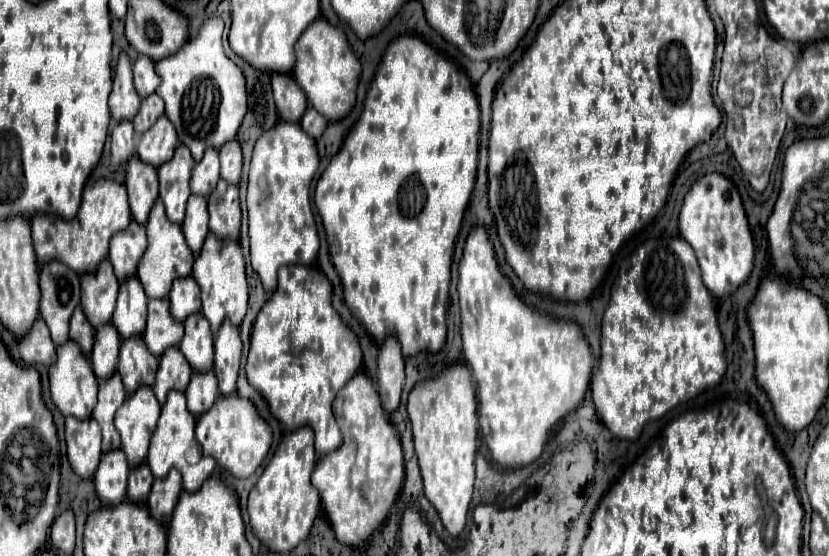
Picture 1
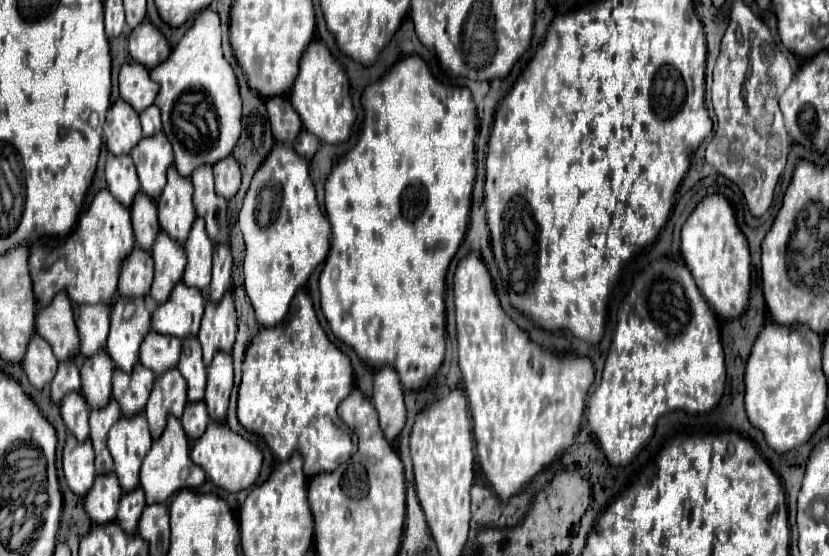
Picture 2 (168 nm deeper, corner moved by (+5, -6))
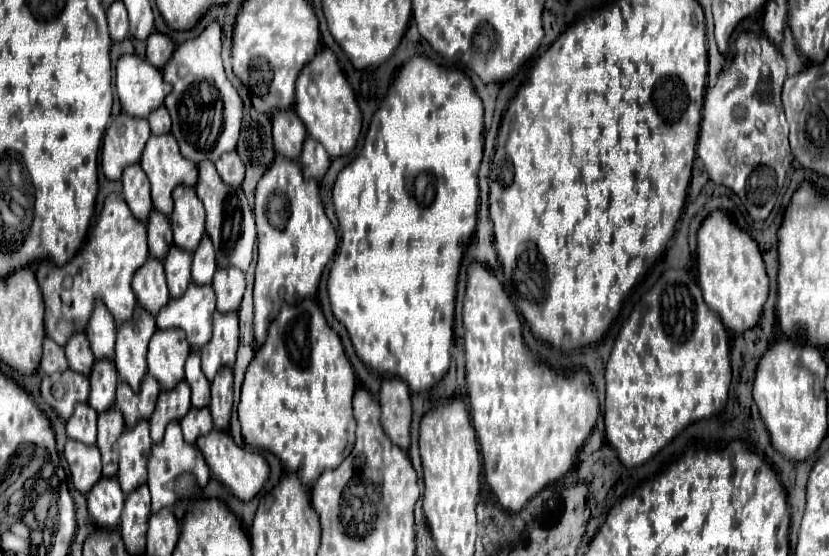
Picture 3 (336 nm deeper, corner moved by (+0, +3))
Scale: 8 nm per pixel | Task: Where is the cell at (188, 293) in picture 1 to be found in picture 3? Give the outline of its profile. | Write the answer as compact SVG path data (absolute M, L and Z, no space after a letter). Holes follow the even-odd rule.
M211 285L187 287L187 293L169 303L157 315L159 329L179 327L187 333L193 349L201 349L211 339L211 313L215 311L215 291Z

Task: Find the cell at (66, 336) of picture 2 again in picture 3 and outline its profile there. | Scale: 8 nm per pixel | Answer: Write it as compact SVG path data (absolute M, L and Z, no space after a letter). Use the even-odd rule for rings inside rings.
M73 333L65 345L65 355L67 355L67 361L69 361L69 367L77 373L83 373L83 375L89 375L91 373L91 367L93 367L93 353L91 353L91 347L89 347L89 341L85 337L85 333Z

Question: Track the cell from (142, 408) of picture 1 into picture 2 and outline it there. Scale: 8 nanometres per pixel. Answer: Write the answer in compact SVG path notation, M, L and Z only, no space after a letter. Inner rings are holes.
M146 416L120 418L108 432L108 448L114 460L114 474L120 480L122 492L138 486L140 466L152 446L152 436L146 426Z

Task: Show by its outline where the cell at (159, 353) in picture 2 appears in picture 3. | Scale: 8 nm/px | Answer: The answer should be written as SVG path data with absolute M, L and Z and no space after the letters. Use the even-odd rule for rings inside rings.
M181 329L157 331L147 351L149 373L163 389L173 389L183 379L185 359L191 347Z

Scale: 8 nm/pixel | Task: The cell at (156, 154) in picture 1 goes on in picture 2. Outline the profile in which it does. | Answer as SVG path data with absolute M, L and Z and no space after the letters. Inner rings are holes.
M164 134L142 138L130 156L136 164L142 192L152 200L158 200L166 184L166 170L174 164L174 154L168 138Z

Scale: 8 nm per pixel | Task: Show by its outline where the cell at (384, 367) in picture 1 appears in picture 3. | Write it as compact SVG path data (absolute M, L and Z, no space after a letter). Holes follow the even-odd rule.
M385 377L379 391L381 403L381 425L387 437L401 449L409 449L409 423L411 423L411 401L409 387L399 377Z

